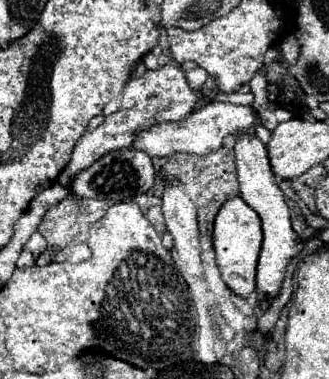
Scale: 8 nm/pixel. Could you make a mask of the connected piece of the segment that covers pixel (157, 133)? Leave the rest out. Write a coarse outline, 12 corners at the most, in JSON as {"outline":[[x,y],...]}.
{"outline":[[197,105],[137,133],[151,157],[207,155],[255,123],[251,105]]}

